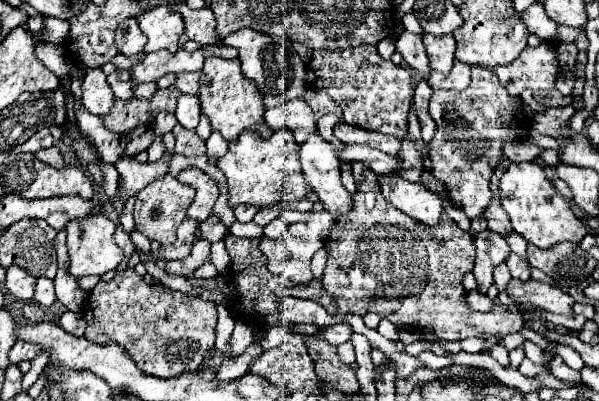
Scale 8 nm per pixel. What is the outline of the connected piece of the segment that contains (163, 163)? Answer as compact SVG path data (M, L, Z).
M166 151L164 155L153 163L139 163L133 155L123 155L115 167L121 175L121 189L117 193L119 199L129 199L137 195L141 189L145 189L151 181L157 181L169 173L169 160L174 155L173 152Z

